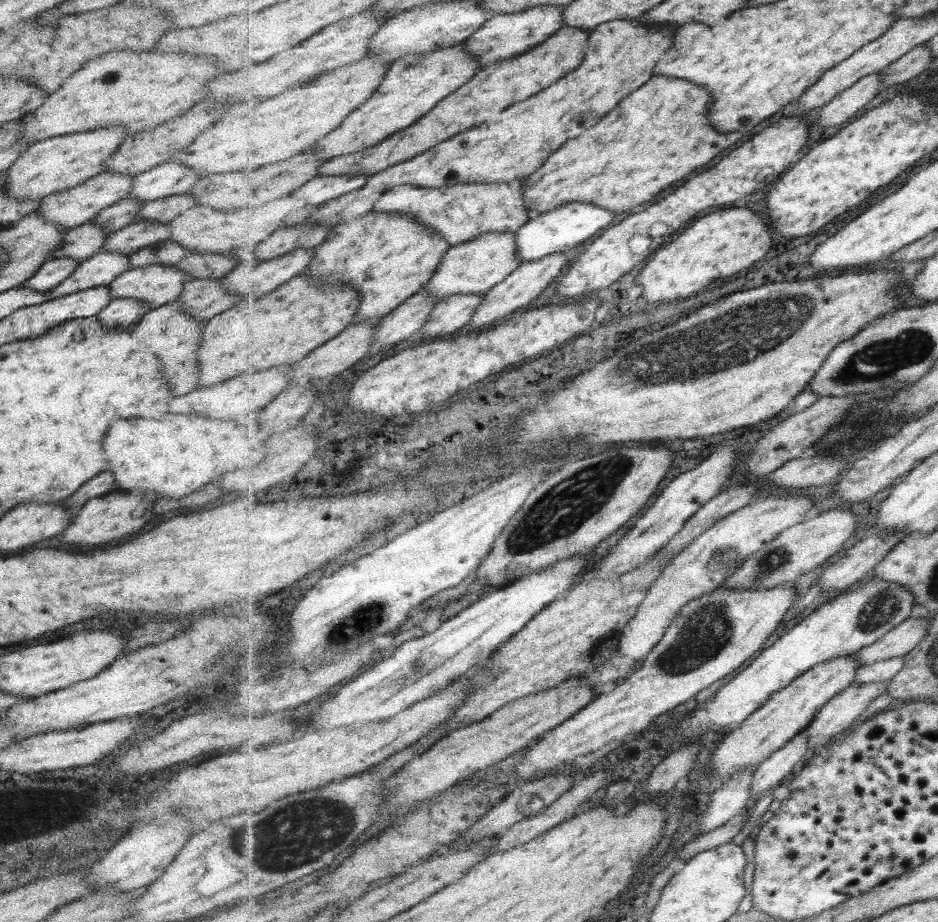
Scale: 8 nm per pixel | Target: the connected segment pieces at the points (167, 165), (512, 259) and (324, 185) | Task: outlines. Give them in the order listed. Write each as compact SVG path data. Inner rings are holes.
M165 161L149 170L134 175L127 197L137 202L149 202L173 195L182 195L199 180L198 172L177 161Z
M485 233L473 240L450 247L425 289L437 302L452 294L483 295L505 281L521 264L516 233Z
M357 173L356 175L318 175L306 182L295 196L304 200L311 206L323 206L329 200L353 192L365 186L369 180L369 175Z

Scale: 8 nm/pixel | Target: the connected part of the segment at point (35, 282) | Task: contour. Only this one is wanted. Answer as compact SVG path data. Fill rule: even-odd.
M69 257L51 258L20 286L47 293L69 276L77 268L78 263L78 260Z

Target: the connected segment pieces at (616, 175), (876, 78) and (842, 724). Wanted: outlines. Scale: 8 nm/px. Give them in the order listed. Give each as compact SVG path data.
M653 76L647 86L639 88L631 98L625 98L603 122L581 134L579 138L567 142L549 158L543 168L539 168L529 180L524 190L524 201L531 216L541 216L551 210L559 210L572 202L589 202L603 208L615 210L617 214L627 212L643 202L649 202L659 196L659 192L671 188L681 178L689 176L693 170L709 164L731 144L739 142L743 134L719 134L707 118L711 96L703 86L695 86L689 80L677 80L667 76Z
M882 73L861 78L854 86L851 86L851 89L840 92L830 104L821 108L819 124L827 128L827 126L839 126L847 122L885 89Z
M873 682L865 686L850 685L823 705L818 716L805 731L812 751L810 756L855 724L859 716L873 704L873 700L887 691L887 687L889 682Z

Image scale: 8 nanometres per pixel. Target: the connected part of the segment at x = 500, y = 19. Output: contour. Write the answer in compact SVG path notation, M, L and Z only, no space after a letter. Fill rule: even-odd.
M543 5L518 13L491 16L463 45L480 60L481 66L485 68L495 61L505 61L534 49L565 25L563 7Z

